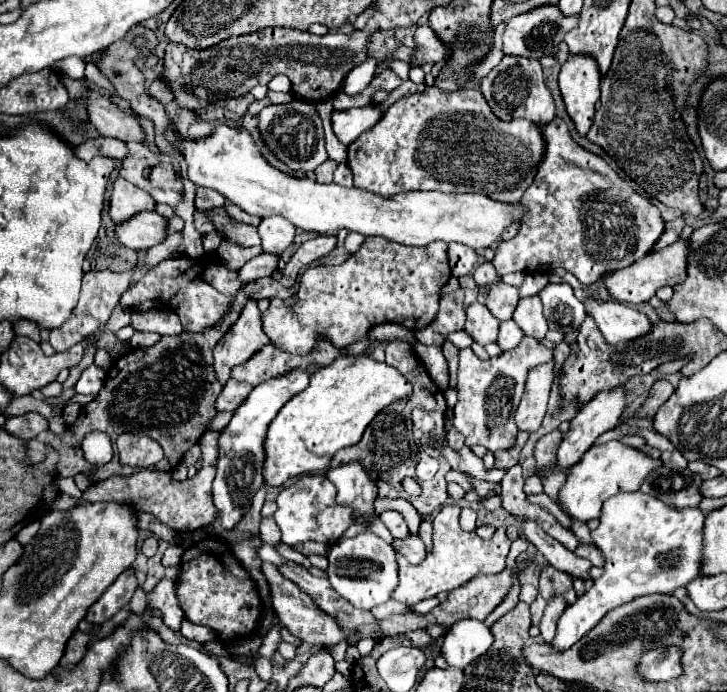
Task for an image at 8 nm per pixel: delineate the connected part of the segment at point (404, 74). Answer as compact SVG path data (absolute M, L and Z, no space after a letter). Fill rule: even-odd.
M384 61L376 67L376 75L380 75L384 69L392 69L403 81L409 79L410 65L404 61Z

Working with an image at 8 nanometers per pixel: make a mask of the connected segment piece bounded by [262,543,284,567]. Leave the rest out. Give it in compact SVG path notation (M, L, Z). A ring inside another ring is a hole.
M264 543L264 547L262 547L262 559L268 561L268 563L272 563L274 567L280 567L280 565L284 563L284 557L280 557L278 551L276 551L274 547L266 545L266 543Z

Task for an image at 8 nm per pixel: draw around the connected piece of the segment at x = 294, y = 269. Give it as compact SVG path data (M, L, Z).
M314 237L300 245L300 249L292 255L292 259L286 263L284 271L276 273L278 281L286 287L292 287L296 281L296 275L302 267L310 265L314 259L322 259L336 247L336 237Z

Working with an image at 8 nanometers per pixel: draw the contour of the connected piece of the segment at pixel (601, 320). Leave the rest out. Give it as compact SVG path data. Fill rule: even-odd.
M588 297L584 299L584 307L608 343L626 343L650 331L648 317L624 303Z

